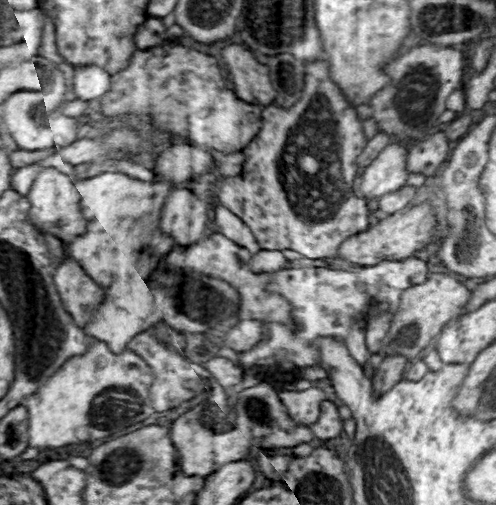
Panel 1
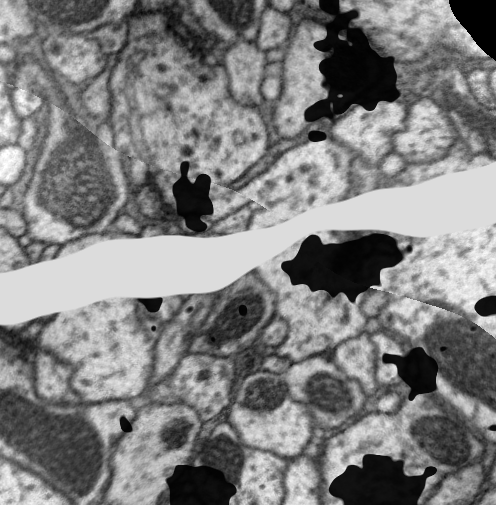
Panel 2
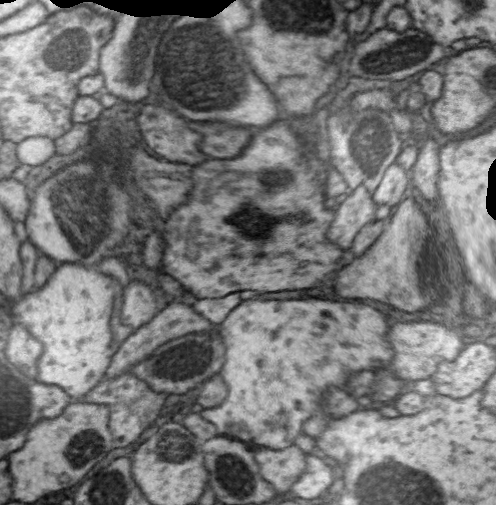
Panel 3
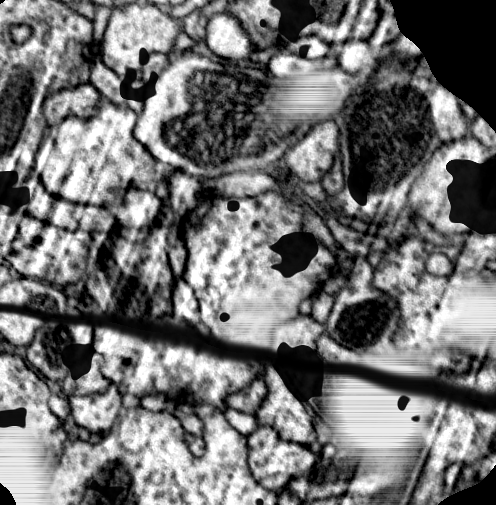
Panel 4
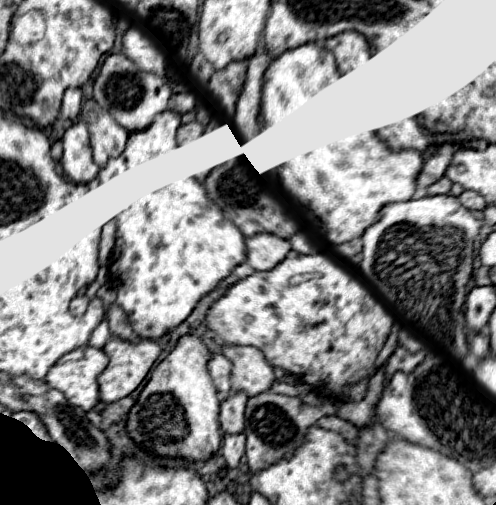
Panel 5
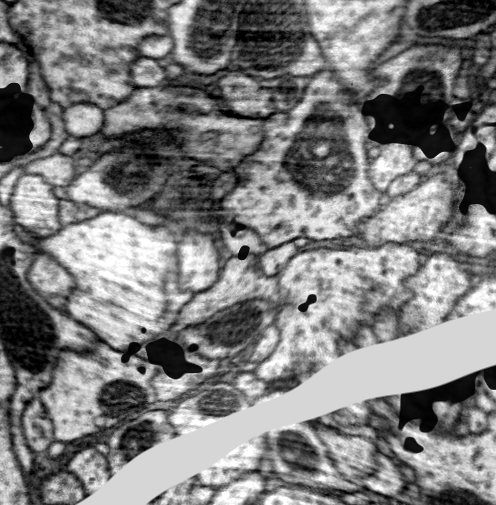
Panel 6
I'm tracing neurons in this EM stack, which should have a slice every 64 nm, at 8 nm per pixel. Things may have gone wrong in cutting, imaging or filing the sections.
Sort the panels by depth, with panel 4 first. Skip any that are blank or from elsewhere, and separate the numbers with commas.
4, 5, 2, 3, 6, 1

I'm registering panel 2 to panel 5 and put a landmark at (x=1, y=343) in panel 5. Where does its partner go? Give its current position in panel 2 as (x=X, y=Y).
(x=484, y=236)

